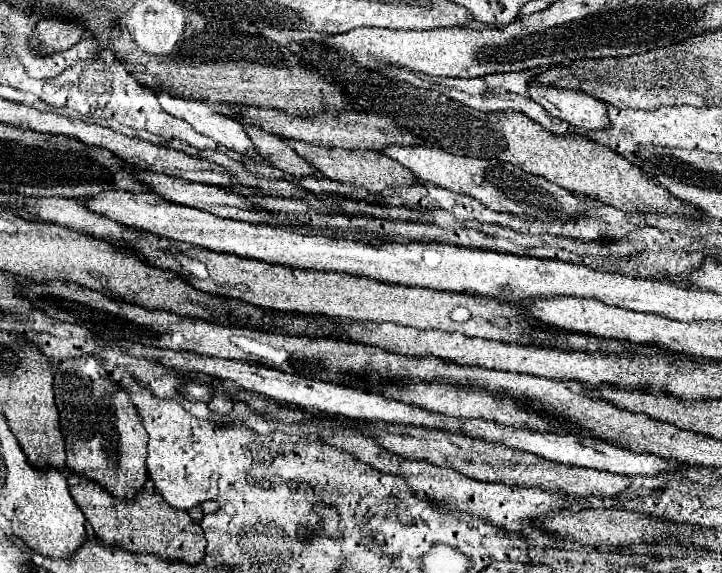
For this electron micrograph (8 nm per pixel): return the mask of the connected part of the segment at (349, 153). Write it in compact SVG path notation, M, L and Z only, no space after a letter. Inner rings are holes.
M285 138L283 142L291 150L295 150L303 160L307 160L313 168L317 168L321 174L325 174L325 176L329 176L333 180L339 180L339 182L349 182L349 184L359 182L363 188L367 188L373 194L381 194L385 186L401 186L401 184L415 184L417 182L417 178L407 168L403 168L393 158L389 158L389 156L385 156L381 152L375 152L375 150L321 148L321 146L313 146L313 144L307 144L303 140L291 140L291 138Z

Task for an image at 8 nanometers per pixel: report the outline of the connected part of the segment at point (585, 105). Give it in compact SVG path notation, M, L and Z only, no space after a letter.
M529 82L527 88L531 100L541 104L551 116L585 130L599 130L605 126L603 102L583 90L557 90L543 82Z

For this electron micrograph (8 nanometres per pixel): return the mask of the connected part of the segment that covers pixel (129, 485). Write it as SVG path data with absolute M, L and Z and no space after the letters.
M89 354L67 358L53 370L55 404L61 416L61 432L67 440L65 466L107 488L119 498L133 498L147 482L147 432L131 402L129 392L115 382L103 366L103 358Z

